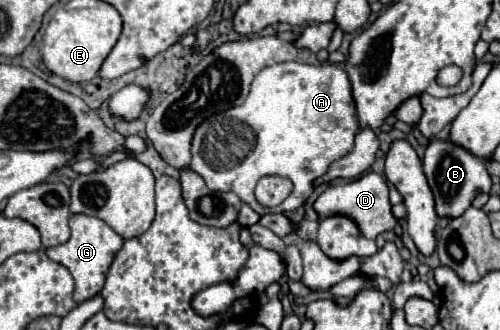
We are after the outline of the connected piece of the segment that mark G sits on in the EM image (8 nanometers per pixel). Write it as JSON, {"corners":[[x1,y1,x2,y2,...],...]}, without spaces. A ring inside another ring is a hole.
{"corners":[[73,214,69,218,69,228,71,228,71,238,65,244,47,248,45,254,51,260,69,268,71,276,75,278,75,302,83,302,101,292,109,266,115,254,119,252,119,248,123,246,123,238,113,228,109,228,103,220,87,214]]}

